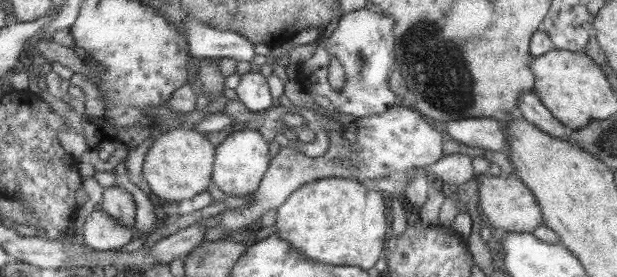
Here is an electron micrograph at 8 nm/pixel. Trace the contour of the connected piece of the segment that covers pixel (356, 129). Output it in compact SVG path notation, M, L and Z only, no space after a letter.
M393 106L383 113L355 118L350 122L341 121L340 127L335 130L326 130L326 133L329 144L326 152L318 157L308 157L294 148L281 147L271 159L267 171L263 173L263 179L261 179L259 187L247 197L248 202L240 210L227 208L217 214L219 218L217 229L235 231L248 228L253 231L256 228L257 221L264 213L283 205L287 197L296 189L318 178L345 178L367 181L367 179L374 180L382 177L401 176L405 171L414 167L425 168L441 157L441 145L446 139L444 133L437 132L431 124L425 122L419 112L403 106Z

